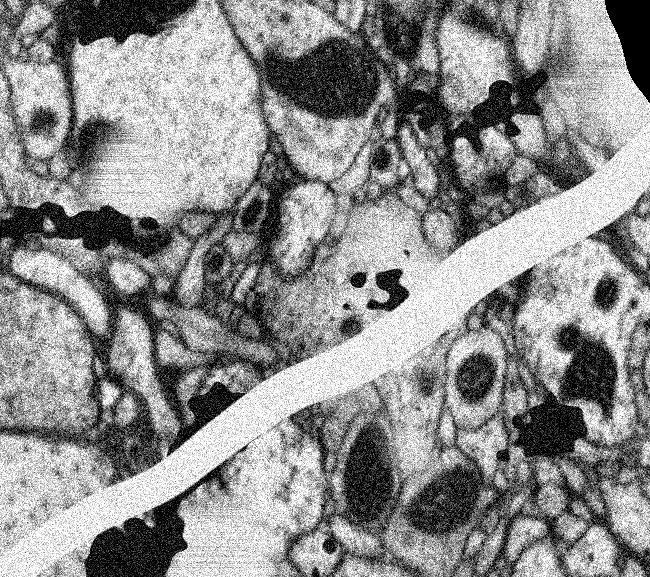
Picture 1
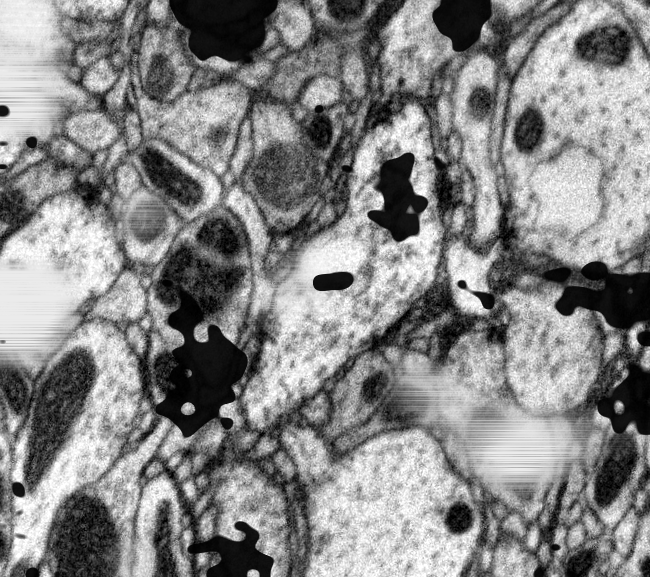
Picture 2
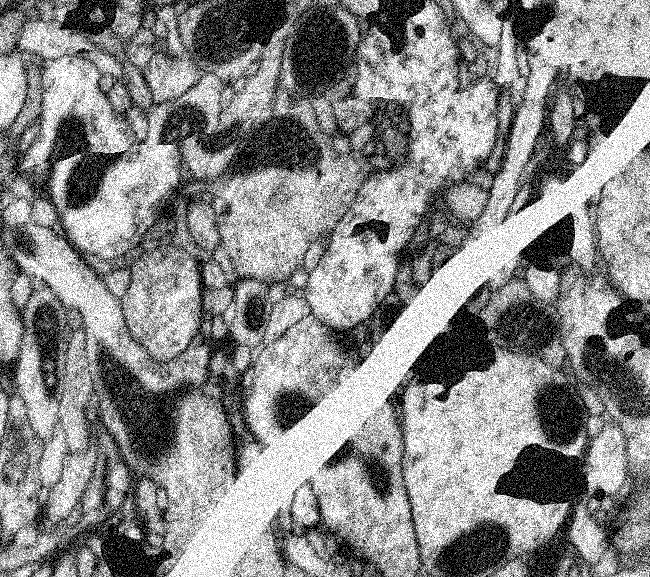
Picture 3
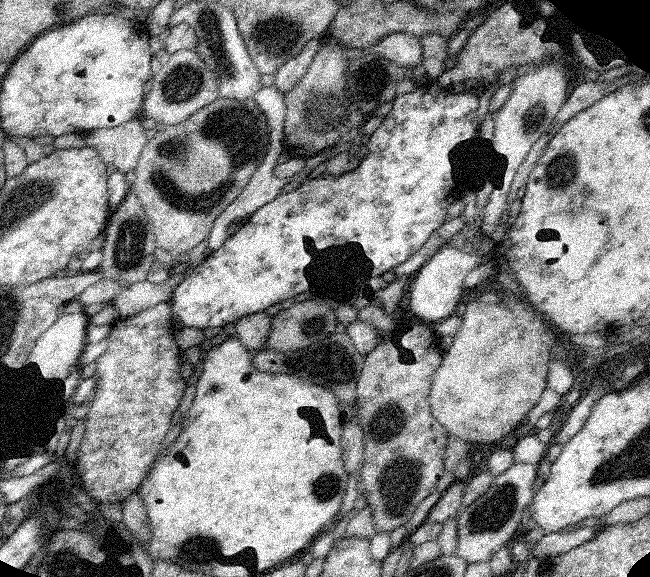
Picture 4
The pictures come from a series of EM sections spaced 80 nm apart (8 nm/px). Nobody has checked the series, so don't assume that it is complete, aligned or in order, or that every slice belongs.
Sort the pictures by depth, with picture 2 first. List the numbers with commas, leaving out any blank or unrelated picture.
2, 4, 3, 1

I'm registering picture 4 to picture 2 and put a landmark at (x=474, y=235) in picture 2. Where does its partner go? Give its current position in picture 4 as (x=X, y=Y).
(x=470, y=240)

